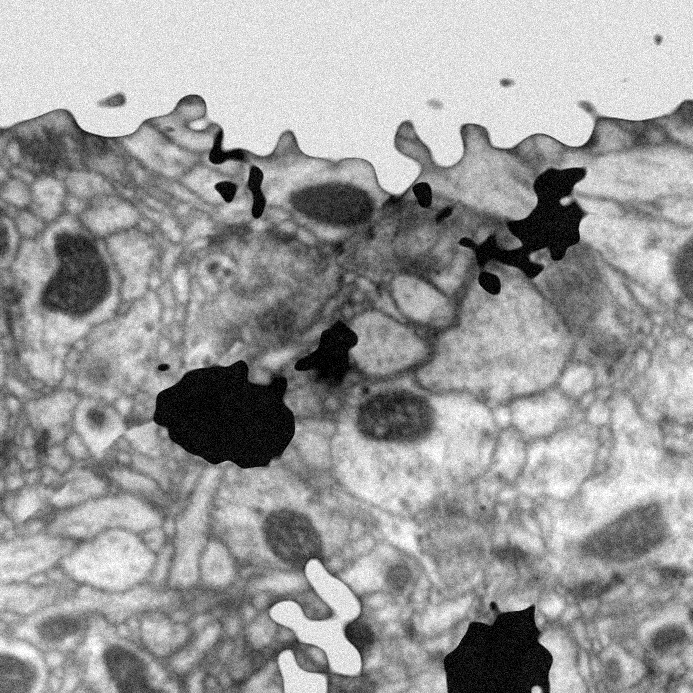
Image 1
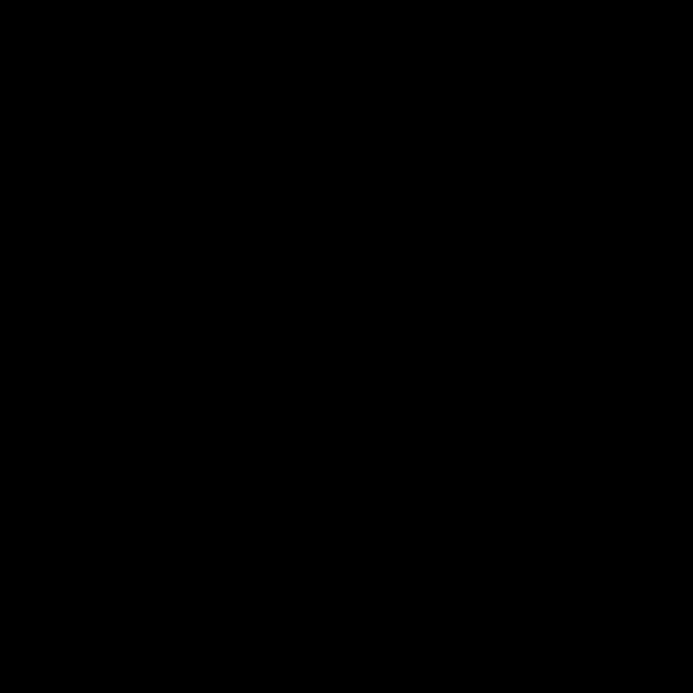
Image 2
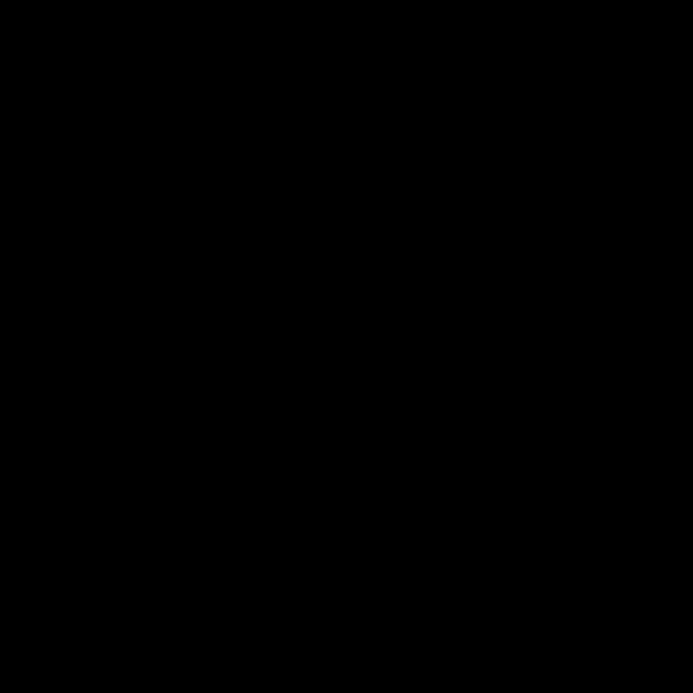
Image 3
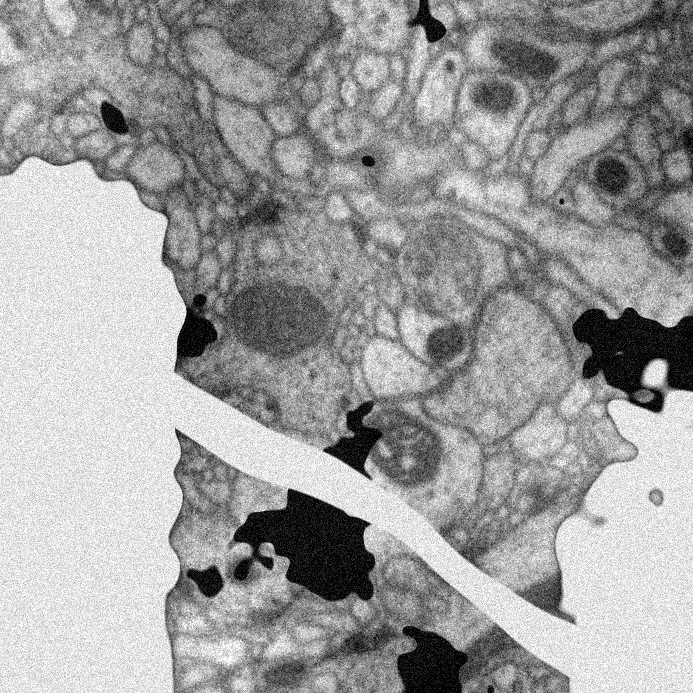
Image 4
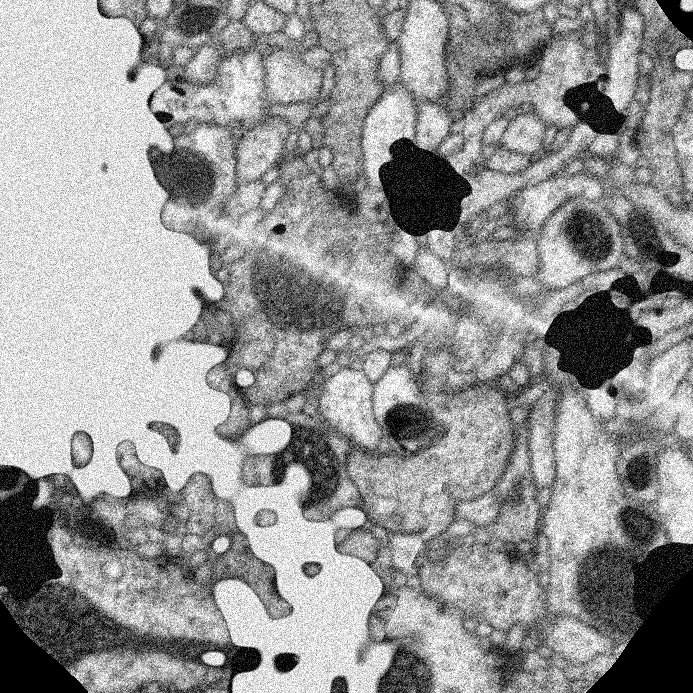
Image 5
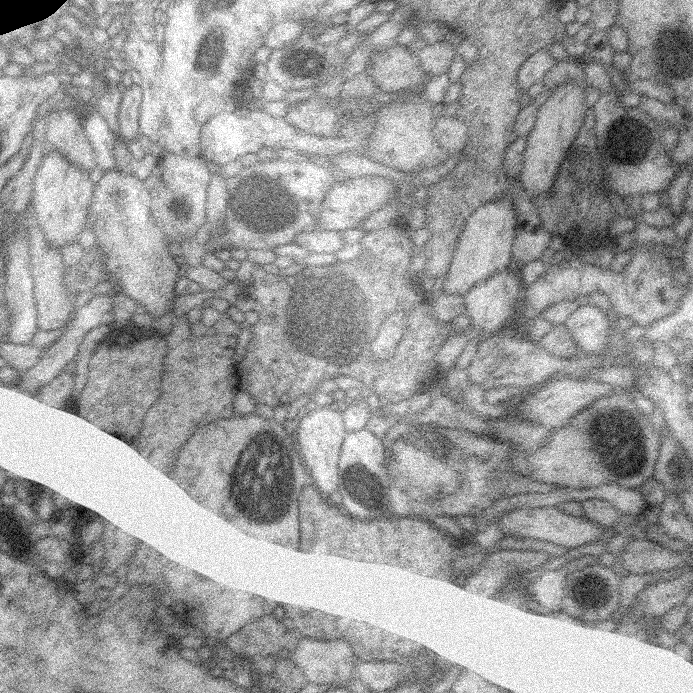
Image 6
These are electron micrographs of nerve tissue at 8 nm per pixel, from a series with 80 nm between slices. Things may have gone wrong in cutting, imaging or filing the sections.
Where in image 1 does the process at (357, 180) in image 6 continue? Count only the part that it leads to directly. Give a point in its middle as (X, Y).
(133, 250)

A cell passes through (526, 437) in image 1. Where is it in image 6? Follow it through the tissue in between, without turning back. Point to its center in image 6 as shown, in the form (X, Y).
(330, 663)

